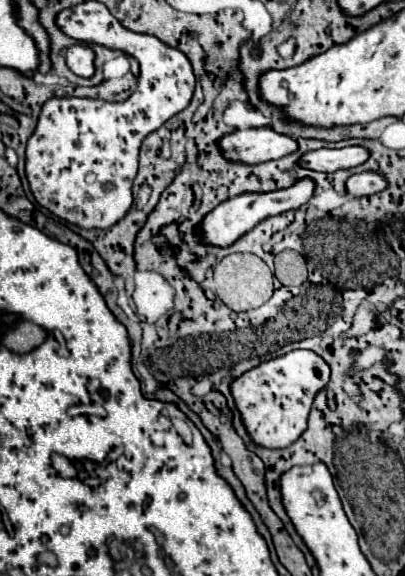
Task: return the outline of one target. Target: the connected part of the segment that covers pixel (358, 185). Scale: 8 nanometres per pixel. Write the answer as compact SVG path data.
M361 172L361 174L353 174L353 176L347 178L345 192L349 196L361 198L361 196L377 194L385 186L387 186L387 182L385 182L385 178L381 174L377 174L377 172Z

